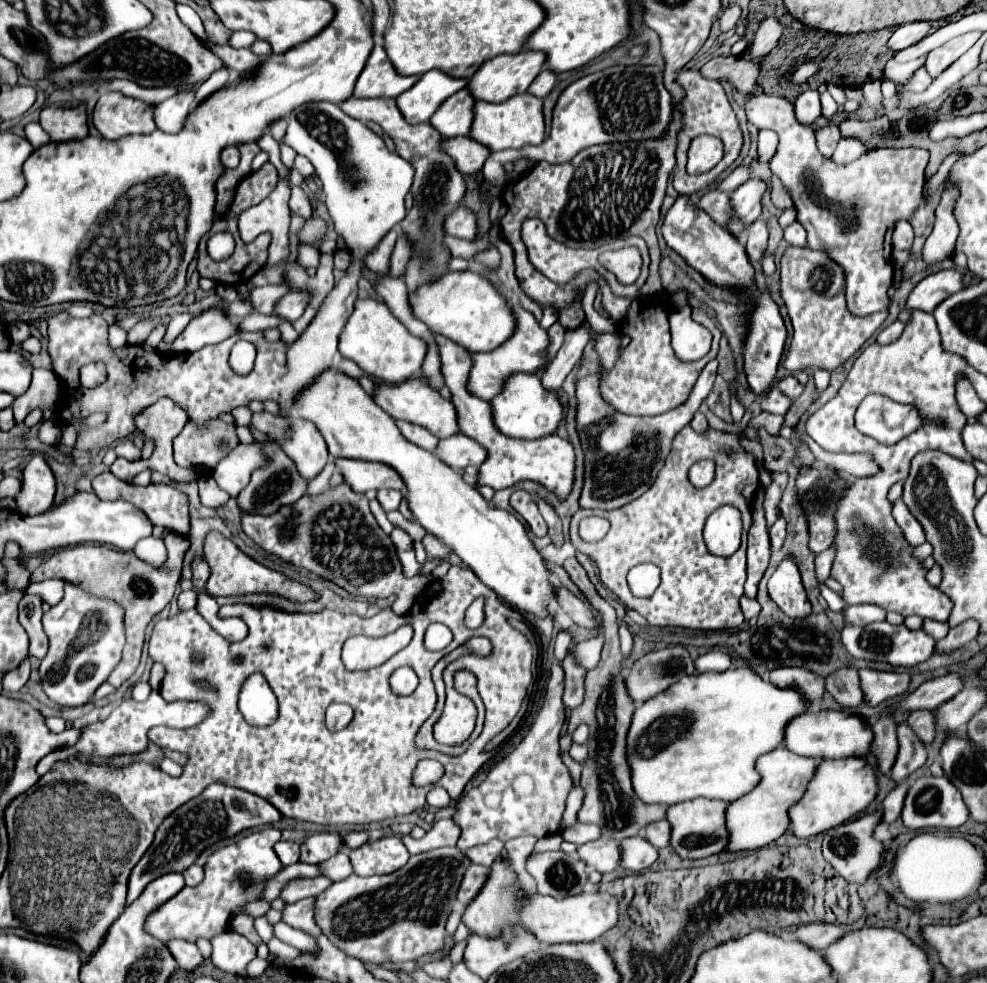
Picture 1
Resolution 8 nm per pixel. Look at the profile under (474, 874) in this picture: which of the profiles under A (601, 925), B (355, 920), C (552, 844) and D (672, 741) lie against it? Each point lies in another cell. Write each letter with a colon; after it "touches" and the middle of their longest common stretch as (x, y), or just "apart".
A: touches (479, 889)
B: touches (459, 883)
C: apart
D: apart

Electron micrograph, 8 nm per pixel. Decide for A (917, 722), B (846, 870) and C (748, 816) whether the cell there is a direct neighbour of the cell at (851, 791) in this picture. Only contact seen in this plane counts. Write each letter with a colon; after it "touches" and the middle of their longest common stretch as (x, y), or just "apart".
A: apart
B: touches (842, 822)
C: touches (802, 795)

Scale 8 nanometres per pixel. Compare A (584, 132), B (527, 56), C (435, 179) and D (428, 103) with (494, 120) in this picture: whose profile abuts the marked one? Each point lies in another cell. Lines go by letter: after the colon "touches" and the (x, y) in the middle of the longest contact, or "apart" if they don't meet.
A: touches (520, 148)
B: touches (500, 102)
C: apart
D: apart

